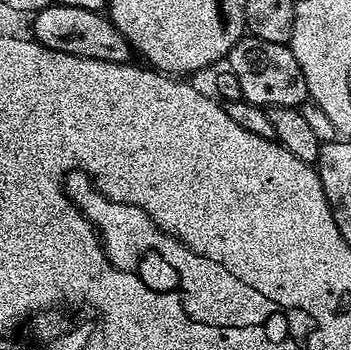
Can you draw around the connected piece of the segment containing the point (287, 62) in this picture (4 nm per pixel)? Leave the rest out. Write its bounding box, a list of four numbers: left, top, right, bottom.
[226,36,309,108]

